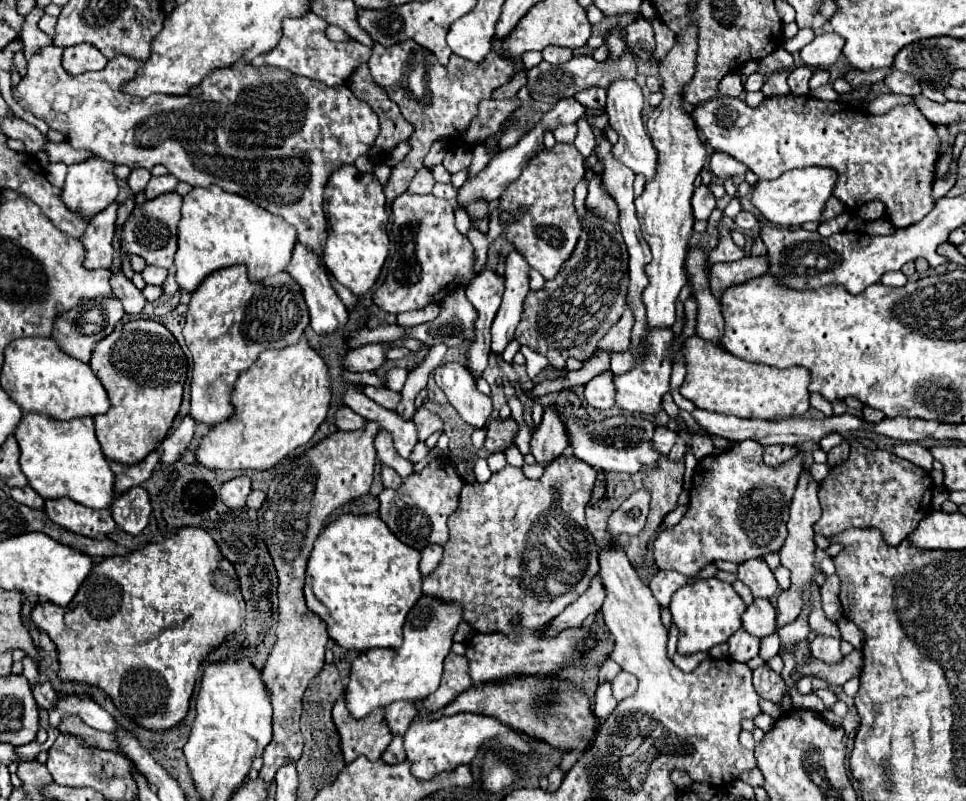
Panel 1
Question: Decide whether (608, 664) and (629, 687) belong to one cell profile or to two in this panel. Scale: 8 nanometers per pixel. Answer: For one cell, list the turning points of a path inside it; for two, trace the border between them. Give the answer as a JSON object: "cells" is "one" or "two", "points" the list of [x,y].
{"cells":"two","points":[[610,682],[613,681],[613,679],[615,679],[615,677],[619,673],[621,673],[621,671],[624,670]]}

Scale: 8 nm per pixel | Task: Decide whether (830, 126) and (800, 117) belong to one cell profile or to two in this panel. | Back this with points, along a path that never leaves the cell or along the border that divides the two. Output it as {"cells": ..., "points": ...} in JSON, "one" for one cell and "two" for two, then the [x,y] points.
{"cells":"one","points":[[827,141],[807,131],[799,121]]}

